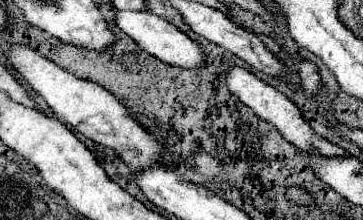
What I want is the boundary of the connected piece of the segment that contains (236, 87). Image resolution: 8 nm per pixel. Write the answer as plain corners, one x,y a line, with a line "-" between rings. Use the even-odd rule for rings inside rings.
232,67
228,73
226,73
226,85
228,85
228,91
232,91
246,107
250,107
260,119
272,123
286,141
290,141
294,147
298,147
300,151
304,153
318,153
318,155
326,155
326,157
334,157
334,155
346,155
346,151
338,145
332,145
330,141
326,141
324,137
316,135
314,129
304,121
302,117
302,111
278,89
274,89
272,85
264,83
260,77
256,77
254,73
242,69
242,67

